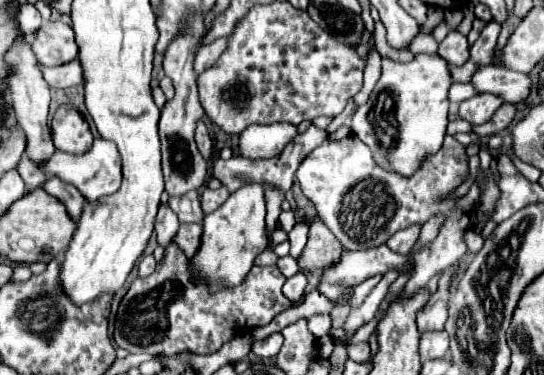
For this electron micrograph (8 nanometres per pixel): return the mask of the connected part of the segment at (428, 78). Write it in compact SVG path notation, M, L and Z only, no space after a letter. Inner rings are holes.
M420 54L408 64L392 62L392 60L382 60L382 76L370 94L368 102L360 106L352 118L352 130L354 134L372 150L372 156L378 166L384 170L396 172L400 176L412 176L422 162L440 150L442 140L446 136L446 124L448 124L448 88L450 88L450 74L448 74L448 64L440 56L428 56ZM382 108L392 108L388 120L382 120Z

